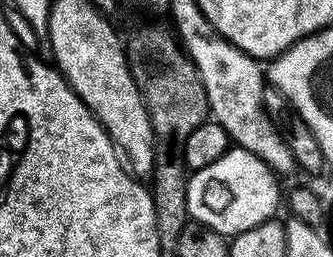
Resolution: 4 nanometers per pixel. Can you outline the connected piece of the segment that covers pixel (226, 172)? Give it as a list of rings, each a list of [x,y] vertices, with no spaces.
[[[233,146],[218,161],[206,165],[206,169],[198,169],[191,172],[188,178],[188,214],[193,220],[225,237],[231,237],[242,233],[246,229],[254,229],[254,225],[262,225],[267,219],[273,218],[277,214],[276,206],[282,203],[282,187],[278,182],[274,172],[252,152],[244,150],[242,147]]]

